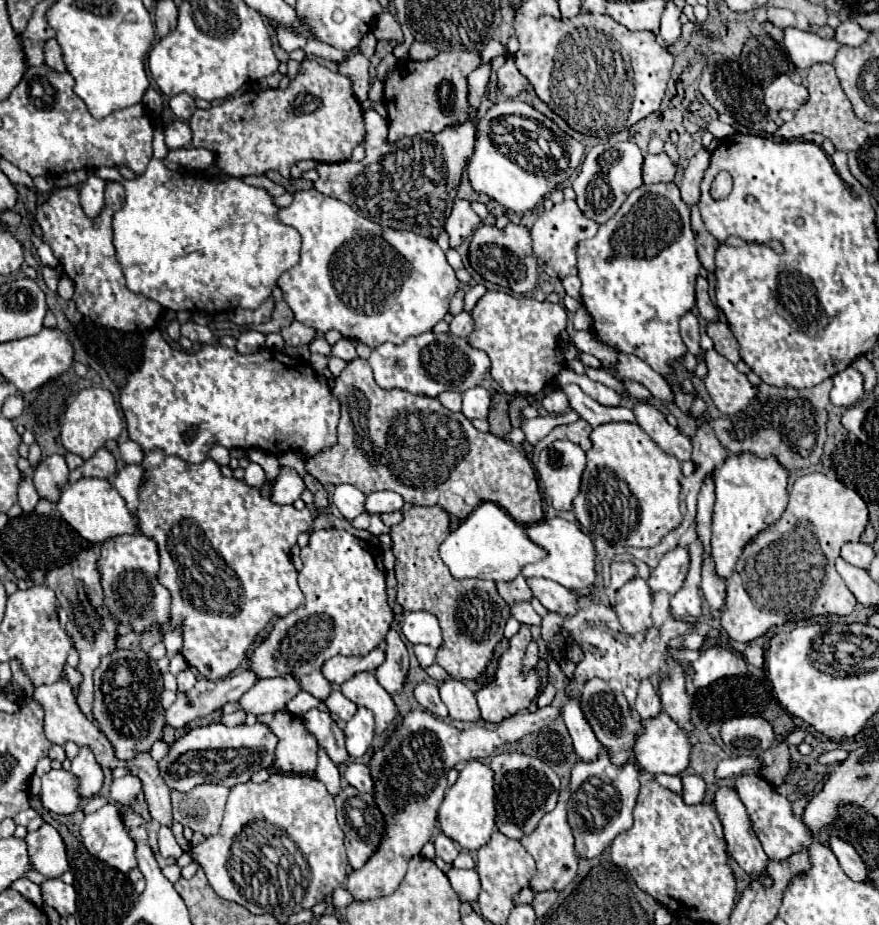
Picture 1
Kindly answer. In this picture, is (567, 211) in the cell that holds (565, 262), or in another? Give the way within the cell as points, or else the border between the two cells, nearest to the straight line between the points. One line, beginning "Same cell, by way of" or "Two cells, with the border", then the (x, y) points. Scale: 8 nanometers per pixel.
Same cell, by way of (561, 263), (560, 235)

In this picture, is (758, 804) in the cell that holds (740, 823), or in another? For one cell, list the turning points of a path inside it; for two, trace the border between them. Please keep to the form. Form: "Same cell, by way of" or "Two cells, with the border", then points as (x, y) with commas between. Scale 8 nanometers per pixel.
Two cells, with the border (735, 788), (742, 802), (748, 808), (748, 814), (750, 815), (755, 833), (758, 835), (768, 858)

